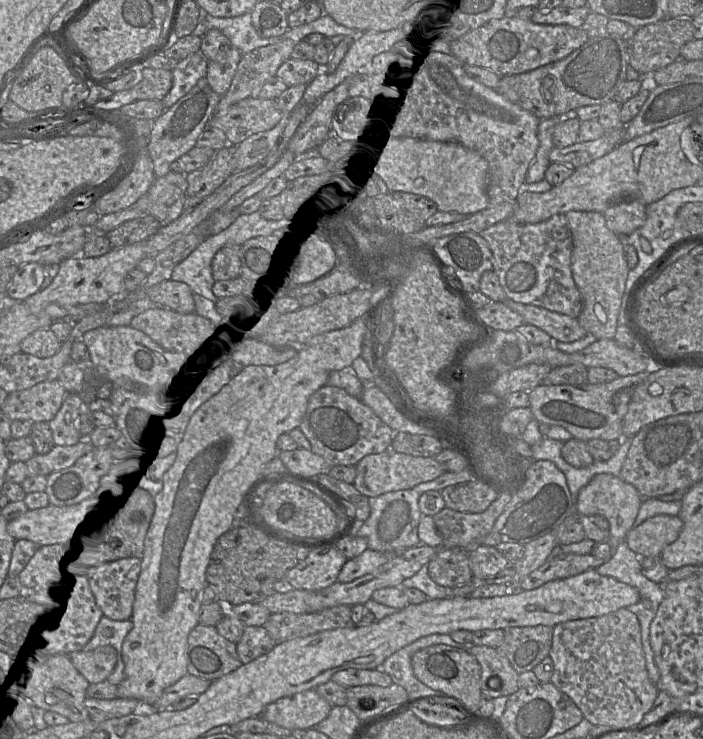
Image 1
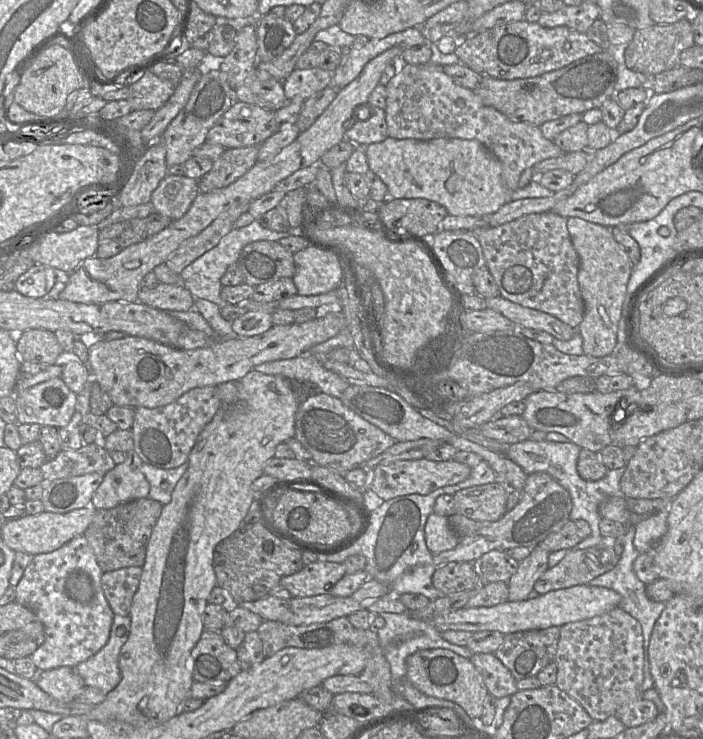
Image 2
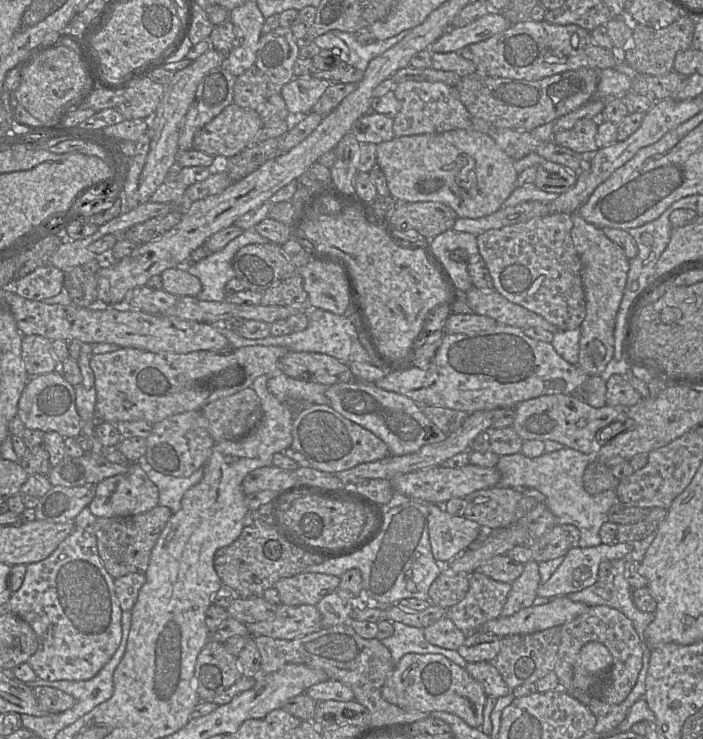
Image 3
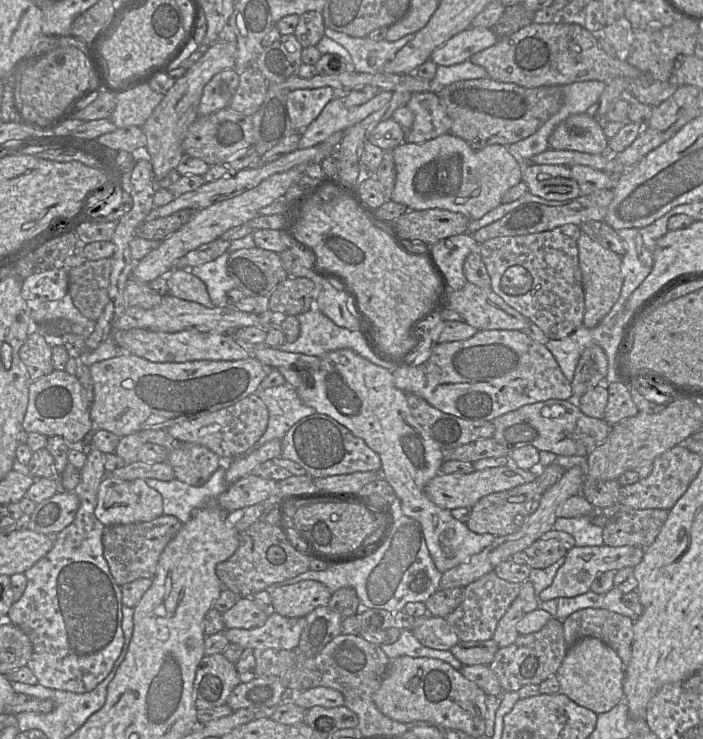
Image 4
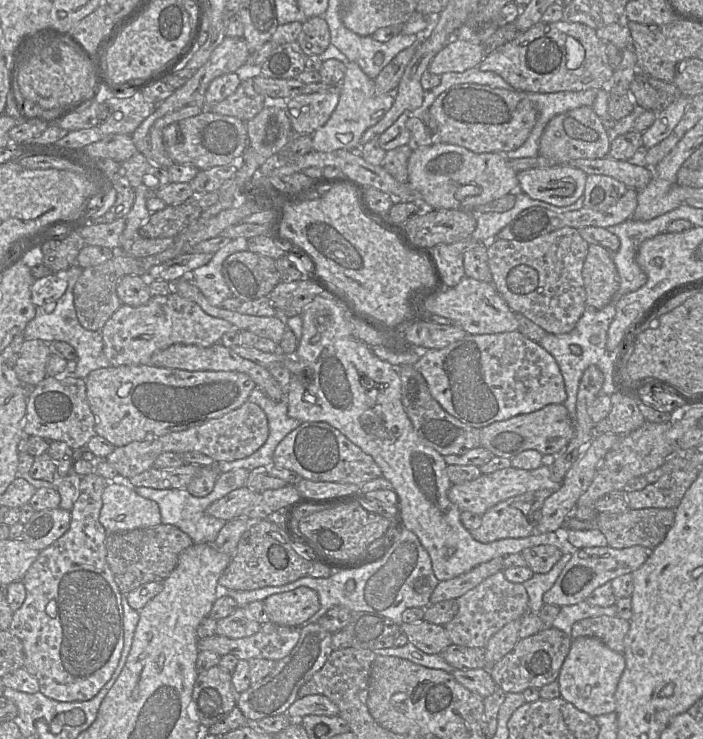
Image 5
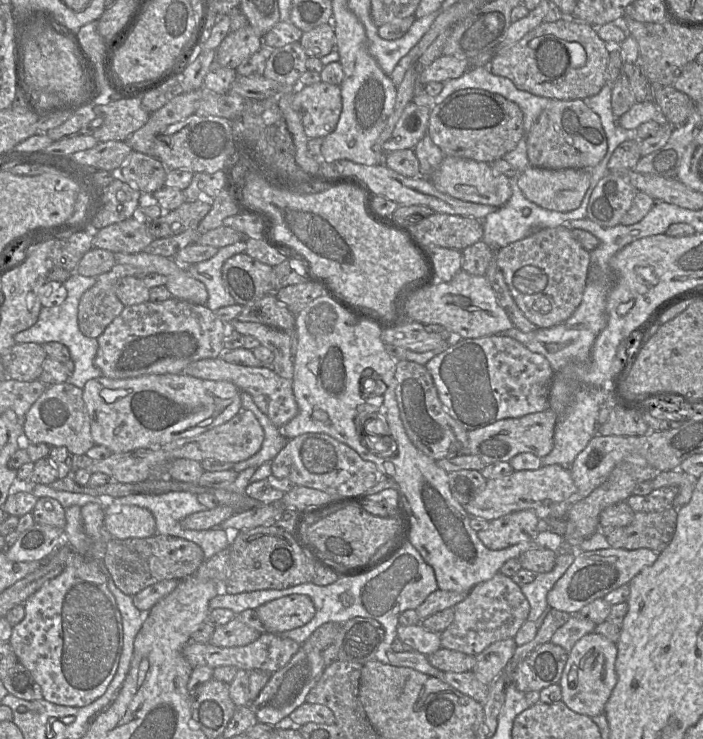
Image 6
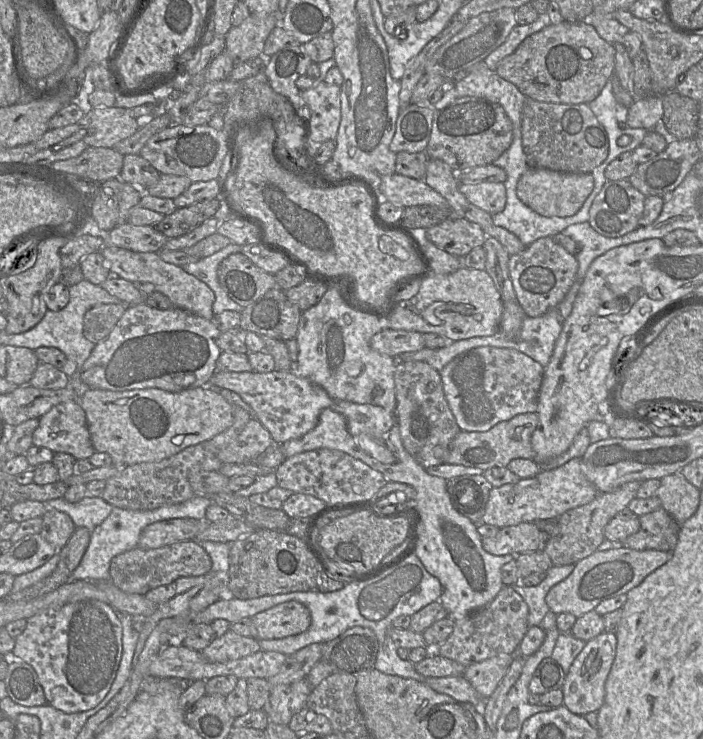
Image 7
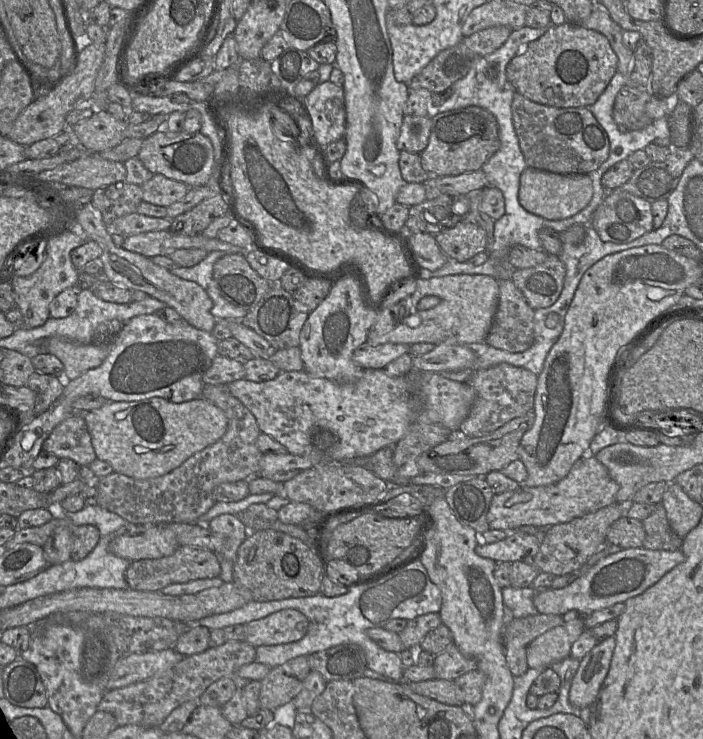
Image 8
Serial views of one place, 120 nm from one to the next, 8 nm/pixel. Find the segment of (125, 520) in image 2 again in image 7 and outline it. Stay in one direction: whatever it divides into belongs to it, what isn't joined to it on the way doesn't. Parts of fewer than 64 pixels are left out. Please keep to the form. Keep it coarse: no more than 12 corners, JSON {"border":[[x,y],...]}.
{"border":[[196,540],[136,547],[111,560],[110,580],[145,595],[212,570]]}

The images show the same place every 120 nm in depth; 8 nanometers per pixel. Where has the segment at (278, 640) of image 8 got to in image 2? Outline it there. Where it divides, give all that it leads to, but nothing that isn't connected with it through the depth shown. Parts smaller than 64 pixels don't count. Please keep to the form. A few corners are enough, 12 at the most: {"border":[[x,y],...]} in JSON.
{"border":[[318,560],[279,584],[293,598],[330,593],[345,564]]}

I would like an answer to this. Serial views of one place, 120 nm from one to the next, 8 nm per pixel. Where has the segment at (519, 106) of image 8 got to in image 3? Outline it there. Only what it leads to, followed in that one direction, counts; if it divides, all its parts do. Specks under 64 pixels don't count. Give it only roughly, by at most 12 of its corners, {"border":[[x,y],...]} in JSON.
{"border":[[586,120],[556,132],[560,146],[591,157],[599,149],[597,128]]}

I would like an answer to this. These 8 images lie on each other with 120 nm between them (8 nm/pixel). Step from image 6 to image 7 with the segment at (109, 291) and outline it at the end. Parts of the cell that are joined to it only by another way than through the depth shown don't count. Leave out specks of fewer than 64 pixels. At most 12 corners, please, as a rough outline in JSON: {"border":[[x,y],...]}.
{"border":[[98,304],[84,315],[83,335],[107,337],[126,308]]}

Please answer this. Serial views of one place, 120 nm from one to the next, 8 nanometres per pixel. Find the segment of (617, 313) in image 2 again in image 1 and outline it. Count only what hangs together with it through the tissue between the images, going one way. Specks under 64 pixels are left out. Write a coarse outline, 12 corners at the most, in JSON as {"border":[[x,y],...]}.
{"border":[[598,212],[565,213],[593,340],[614,339],[629,273]]}

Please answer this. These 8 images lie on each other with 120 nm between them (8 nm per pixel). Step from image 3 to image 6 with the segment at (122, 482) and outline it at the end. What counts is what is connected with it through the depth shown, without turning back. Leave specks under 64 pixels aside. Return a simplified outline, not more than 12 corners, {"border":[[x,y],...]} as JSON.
{"border":[[108,505],[109,537],[156,534],[152,513],[135,505]]}

